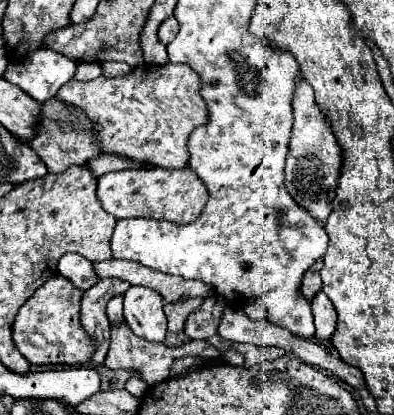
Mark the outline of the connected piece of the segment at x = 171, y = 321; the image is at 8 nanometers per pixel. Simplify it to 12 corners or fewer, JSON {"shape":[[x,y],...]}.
{"shape":[[202,298],[164,304],[168,332],[182,332],[186,318],[200,308]]}

